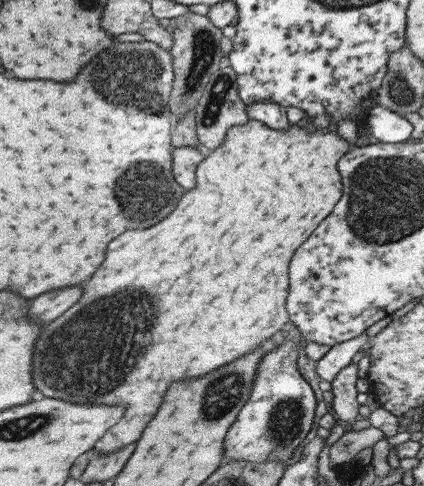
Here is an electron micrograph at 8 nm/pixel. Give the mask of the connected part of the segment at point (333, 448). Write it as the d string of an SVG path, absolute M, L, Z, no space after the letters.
M369 427L362 431L350 431L344 433L334 444L330 446L329 457L330 466L336 470L336 466L351 463L354 457L372 446L380 439L386 438L384 433L375 427Z

